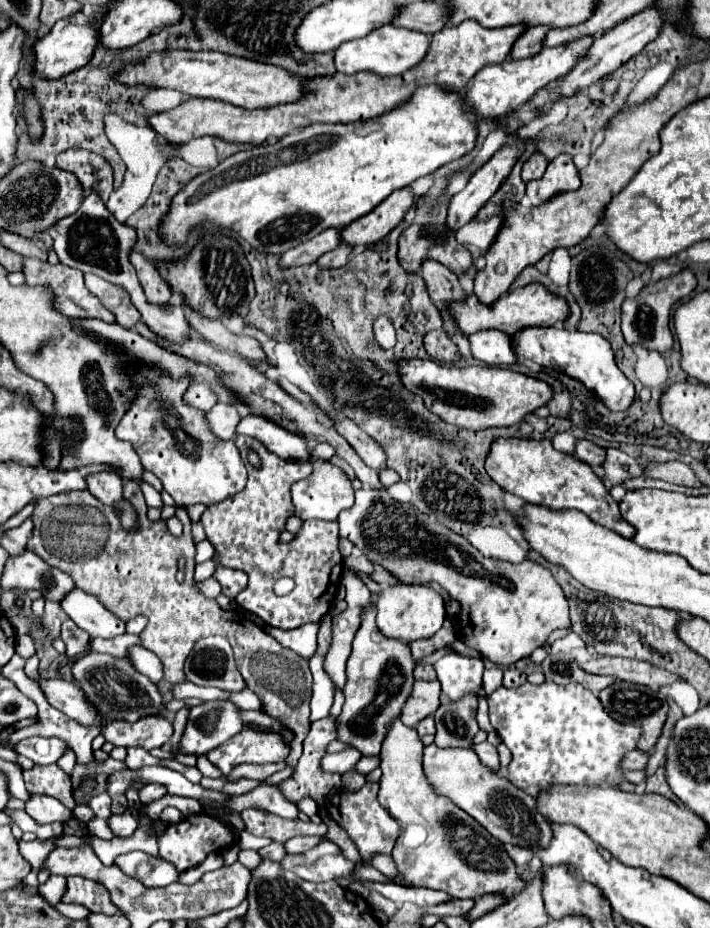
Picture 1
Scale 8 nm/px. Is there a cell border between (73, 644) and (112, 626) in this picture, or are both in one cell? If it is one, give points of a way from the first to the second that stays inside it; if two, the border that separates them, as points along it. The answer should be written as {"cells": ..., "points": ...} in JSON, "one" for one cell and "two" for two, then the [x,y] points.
{"cells":"two","points":[[69,618],[73,620],[73,622],[75,622],[75,624],[77,624],[77,626],[81,630],[87,632],[87,634],[90,636],[90,639]]}

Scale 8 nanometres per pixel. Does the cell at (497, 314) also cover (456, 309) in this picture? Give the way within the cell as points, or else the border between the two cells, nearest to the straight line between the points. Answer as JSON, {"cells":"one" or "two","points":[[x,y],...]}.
{"cells":"one","points":[[474,319]]}

